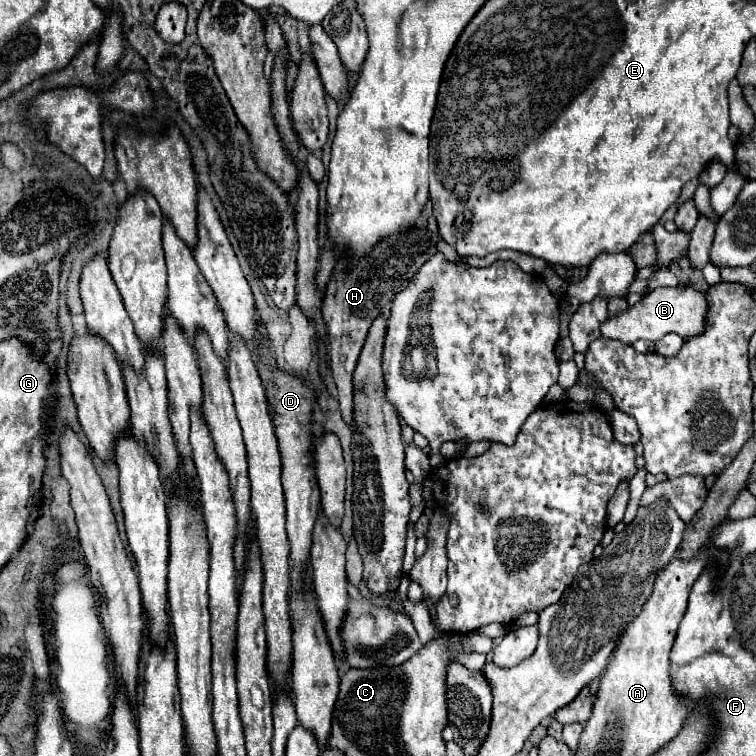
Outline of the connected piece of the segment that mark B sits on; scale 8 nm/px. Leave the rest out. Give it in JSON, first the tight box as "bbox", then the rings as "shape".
{"bbox":[602,286,708,342],"shape":[[[674,286],[674,288],[656,288],[652,292],[648,292],[636,306],[632,306],[630,310],[608,318],[602,326],[604,338],[616,338],[622,342],[636,342],[640,338],[650,340],[650,342],[658,342],[662,336],[674,332],[680,334],[684,338],[692,338],[700,332],[704,332],[706,328],[706,314],[708,314],[708,300],[706,294],[688,286]]]}

